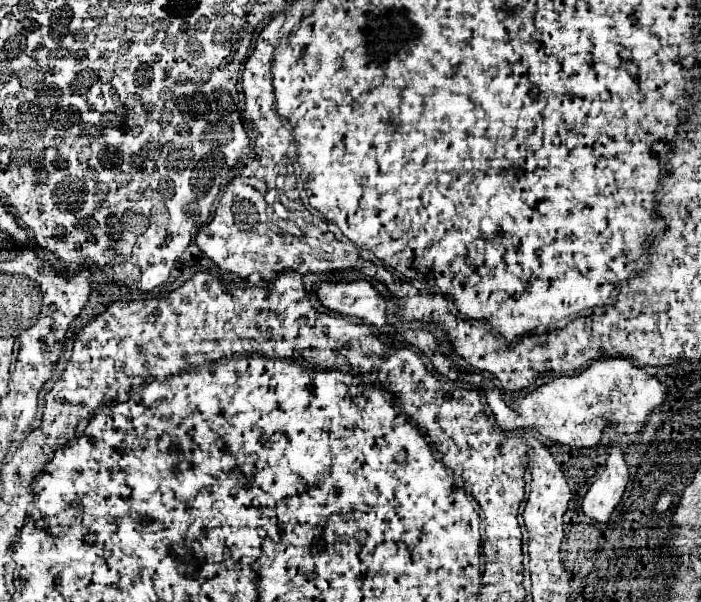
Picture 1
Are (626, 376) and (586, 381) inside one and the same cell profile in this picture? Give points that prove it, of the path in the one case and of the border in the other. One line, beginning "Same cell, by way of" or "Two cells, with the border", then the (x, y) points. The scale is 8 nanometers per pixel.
Same cell, by way of (607, 381)

